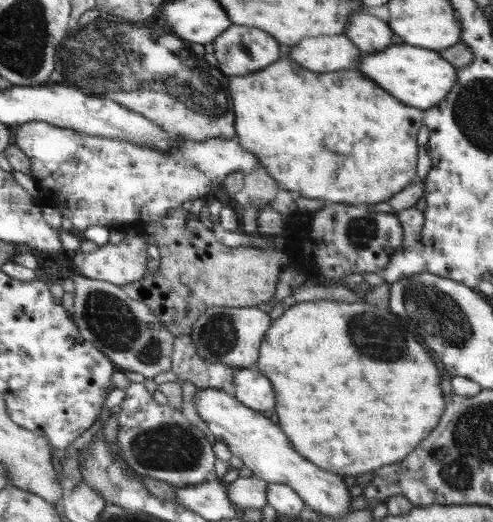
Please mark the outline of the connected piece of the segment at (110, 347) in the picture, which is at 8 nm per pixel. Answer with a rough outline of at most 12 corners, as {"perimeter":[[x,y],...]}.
{"perimeter":[[81,274],[72,319],[123,371],[173,369],[176,338],[120,286]]}

